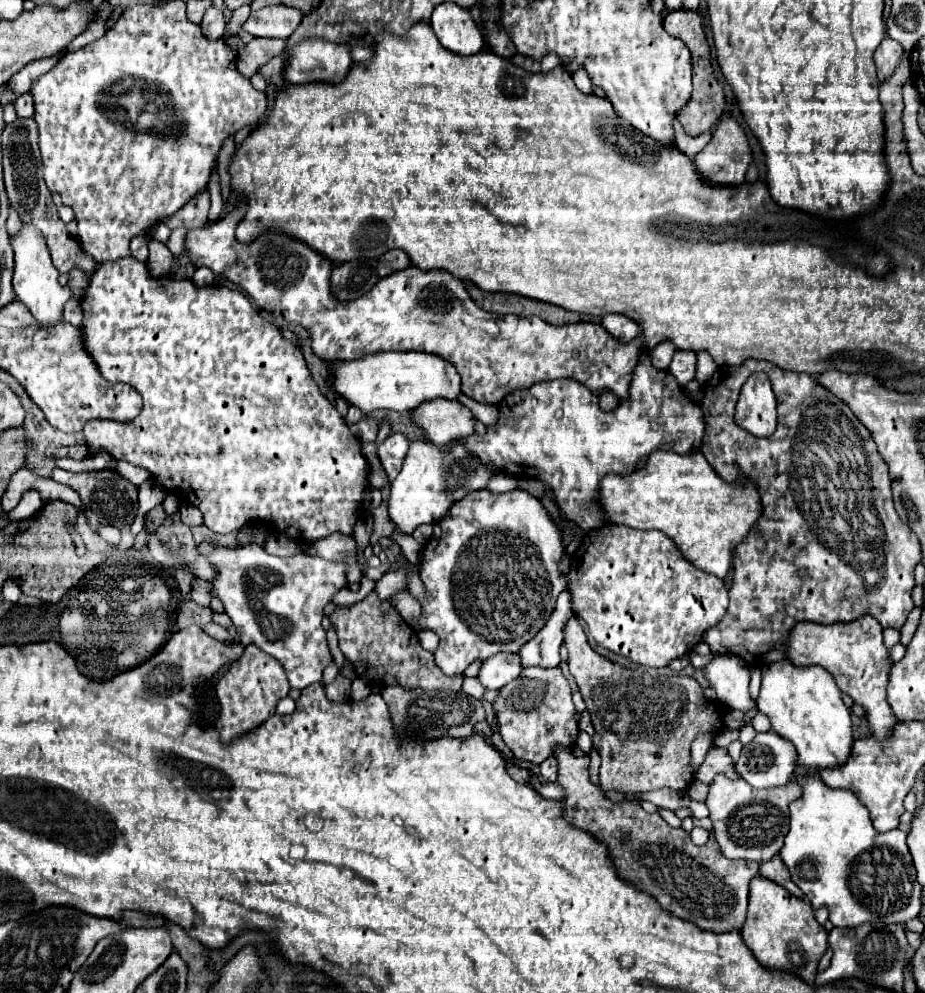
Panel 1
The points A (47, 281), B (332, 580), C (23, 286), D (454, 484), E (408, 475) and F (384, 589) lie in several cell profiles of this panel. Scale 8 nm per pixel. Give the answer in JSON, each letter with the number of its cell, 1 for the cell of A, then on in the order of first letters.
{"A":1,"B":2,"C":1,"D":3,"E":3,"F":4}

